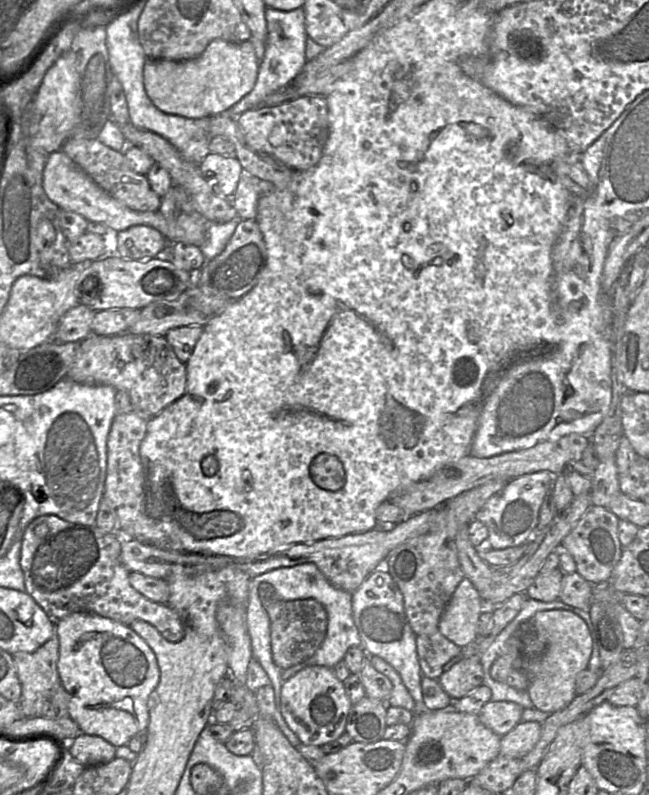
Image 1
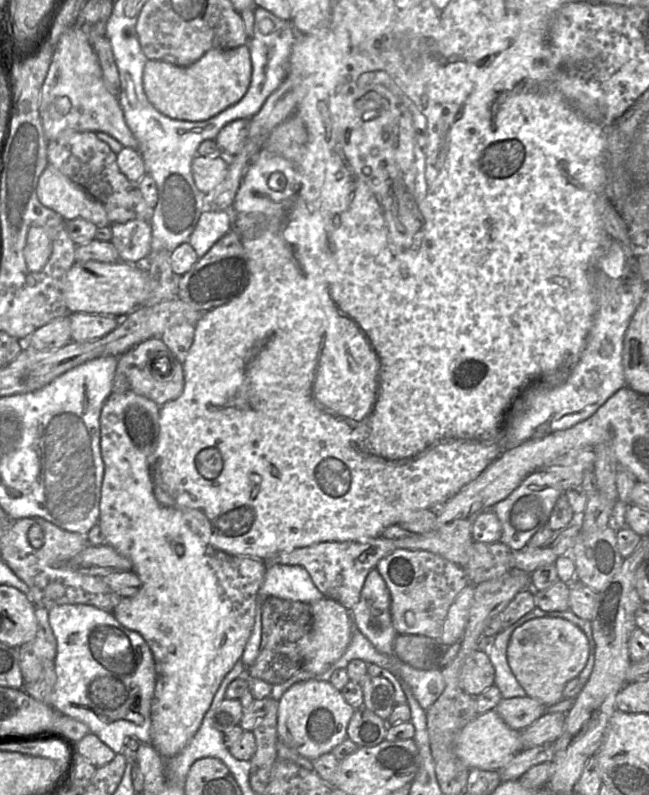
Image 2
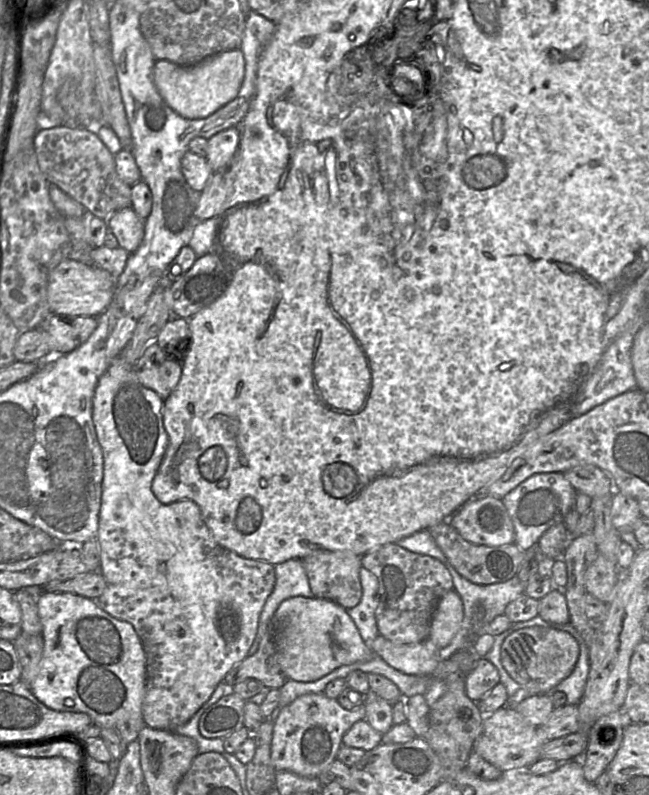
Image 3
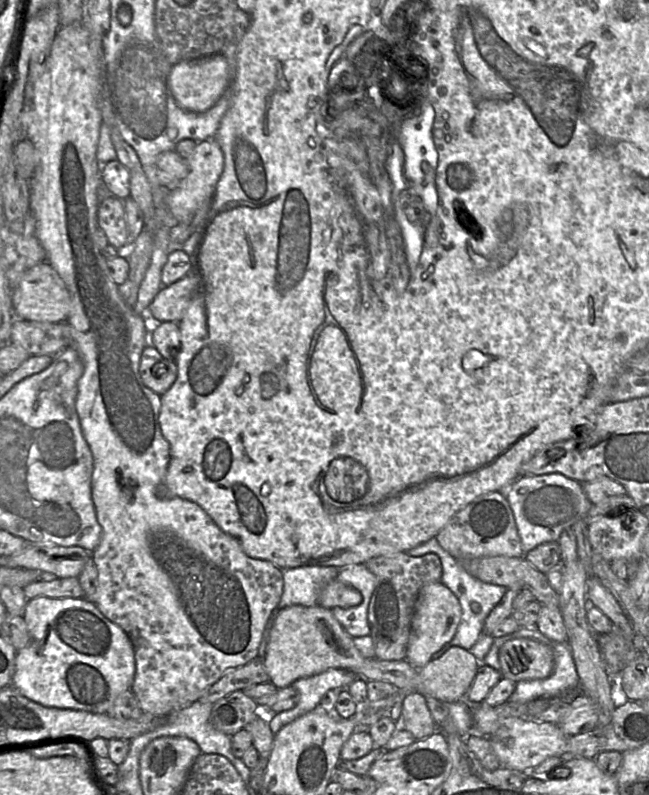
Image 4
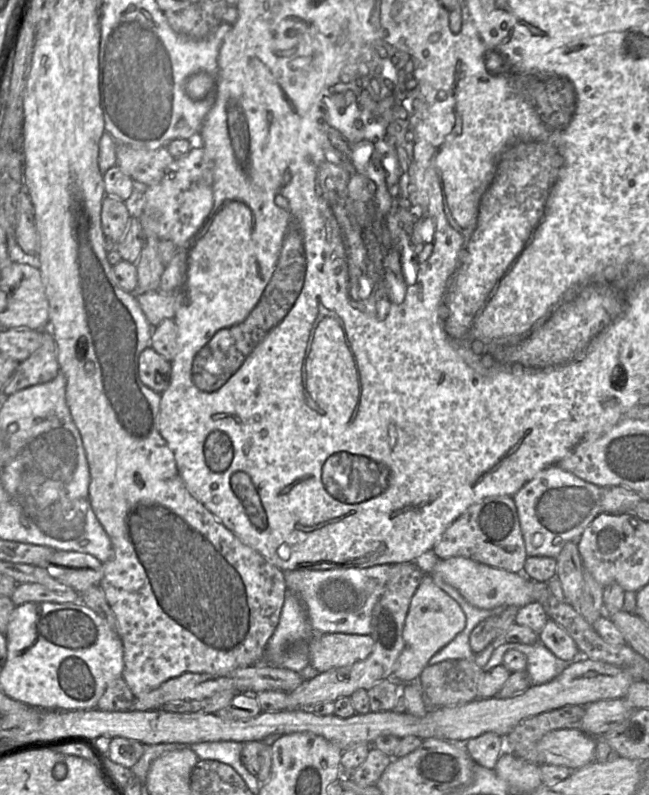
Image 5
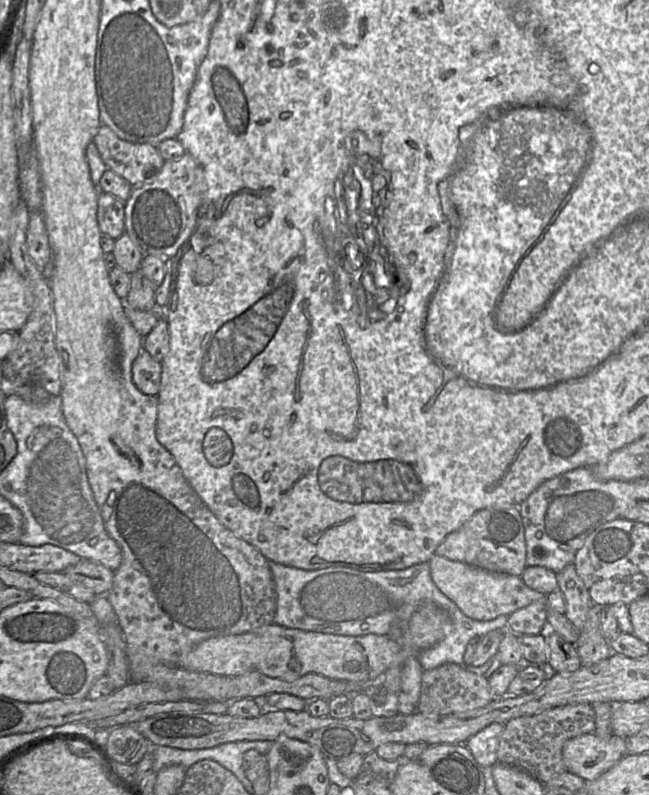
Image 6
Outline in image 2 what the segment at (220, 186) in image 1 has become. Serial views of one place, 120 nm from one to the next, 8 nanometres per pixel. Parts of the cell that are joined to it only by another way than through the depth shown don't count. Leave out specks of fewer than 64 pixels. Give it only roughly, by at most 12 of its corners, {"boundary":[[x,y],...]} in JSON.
{"boundary":[[229,158],[192,161],[197,188],[207,194],[225,178]]}

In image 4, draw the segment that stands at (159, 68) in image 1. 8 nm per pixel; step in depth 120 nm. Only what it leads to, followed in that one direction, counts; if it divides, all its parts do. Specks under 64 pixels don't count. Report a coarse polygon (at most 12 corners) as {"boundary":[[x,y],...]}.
{"boundary":[[221,53],[172,66],[179,106],[205,112],[230,86]]}

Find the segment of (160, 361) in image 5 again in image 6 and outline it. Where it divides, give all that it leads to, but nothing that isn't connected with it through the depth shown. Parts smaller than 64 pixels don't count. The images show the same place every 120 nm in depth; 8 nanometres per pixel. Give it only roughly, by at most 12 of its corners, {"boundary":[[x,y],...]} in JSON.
{"boundary":[[146,350],[133,361],[132,381],[147,395],[159,392],[162,366]]}

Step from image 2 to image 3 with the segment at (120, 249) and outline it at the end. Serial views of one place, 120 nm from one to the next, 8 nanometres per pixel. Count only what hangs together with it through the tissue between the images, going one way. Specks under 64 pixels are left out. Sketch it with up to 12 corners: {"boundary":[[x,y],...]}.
{"boundary":[[131,207],[106,220],[118,247],[130,254],[143,241],[144,221]]}

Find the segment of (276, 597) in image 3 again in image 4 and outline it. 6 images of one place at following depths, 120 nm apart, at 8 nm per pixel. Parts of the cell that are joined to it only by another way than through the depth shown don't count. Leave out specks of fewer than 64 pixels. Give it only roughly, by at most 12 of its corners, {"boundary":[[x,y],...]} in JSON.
{"boundary":[[304,565],[281,569],[283,593],[258,648],[264,659],[280,610],[319,604],[339,568]]}

